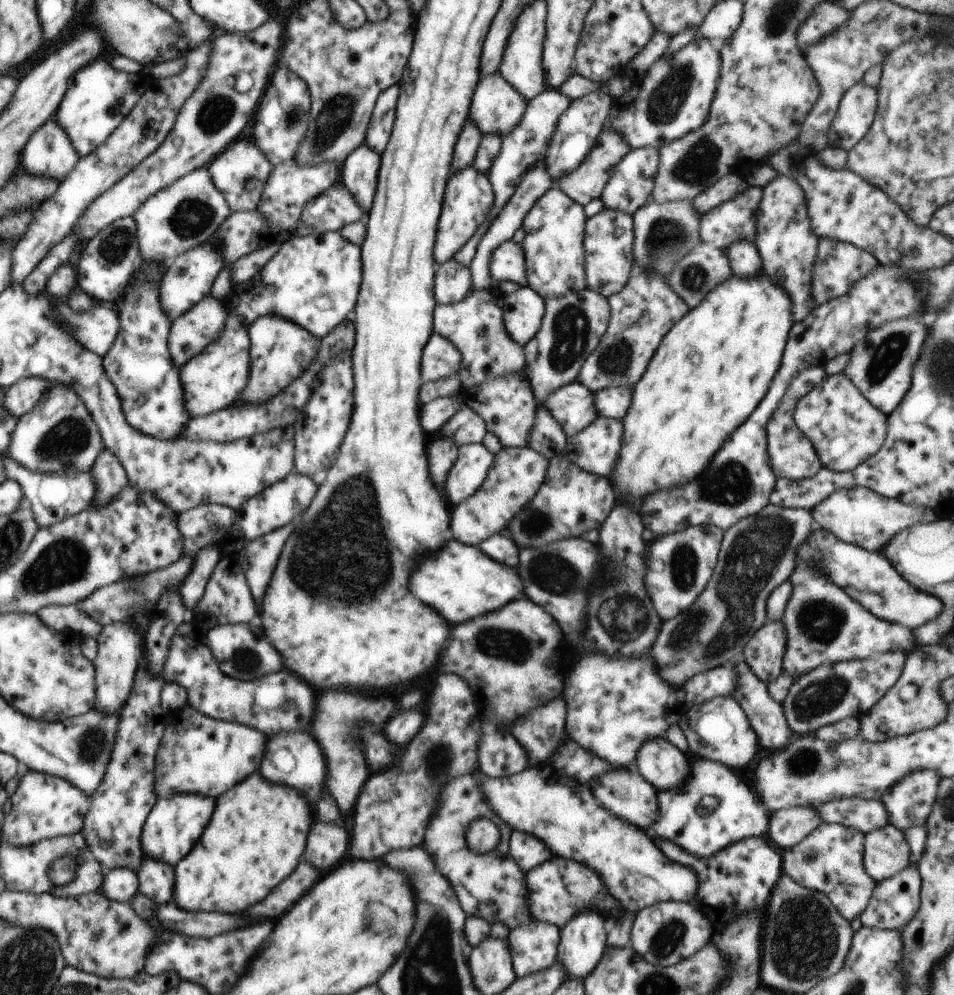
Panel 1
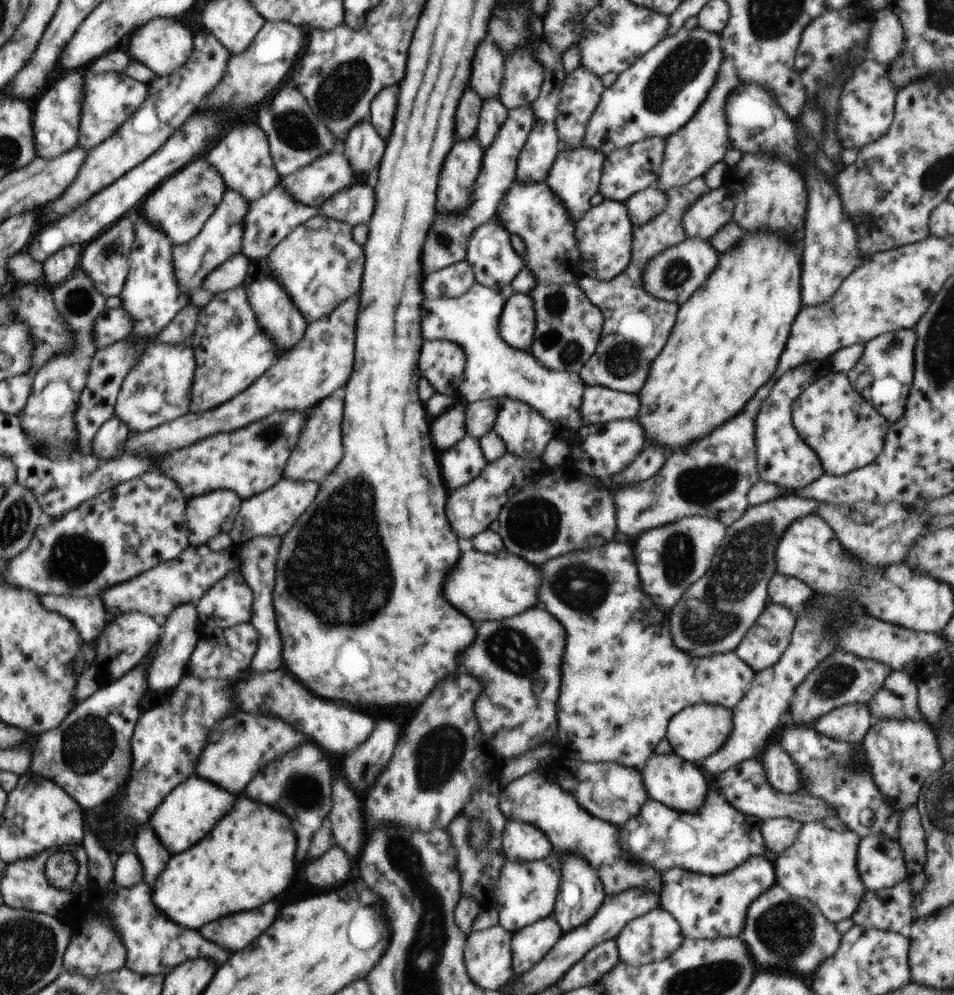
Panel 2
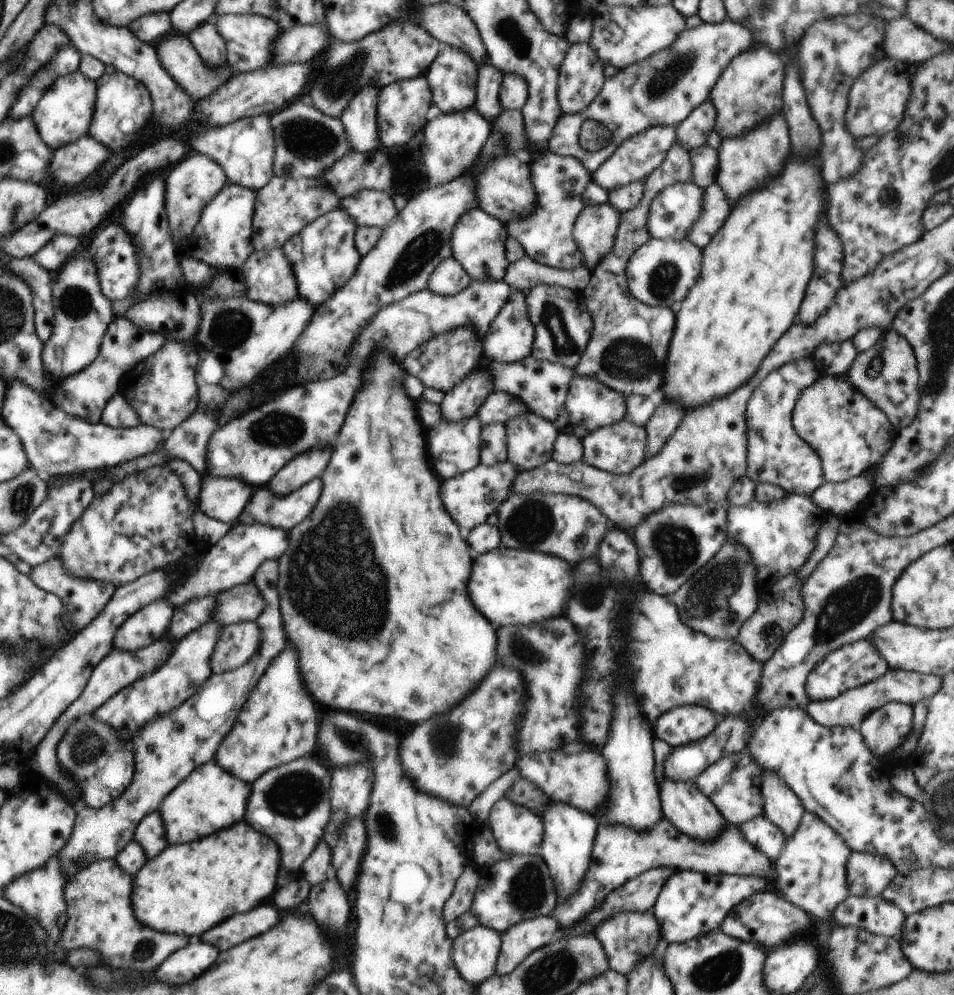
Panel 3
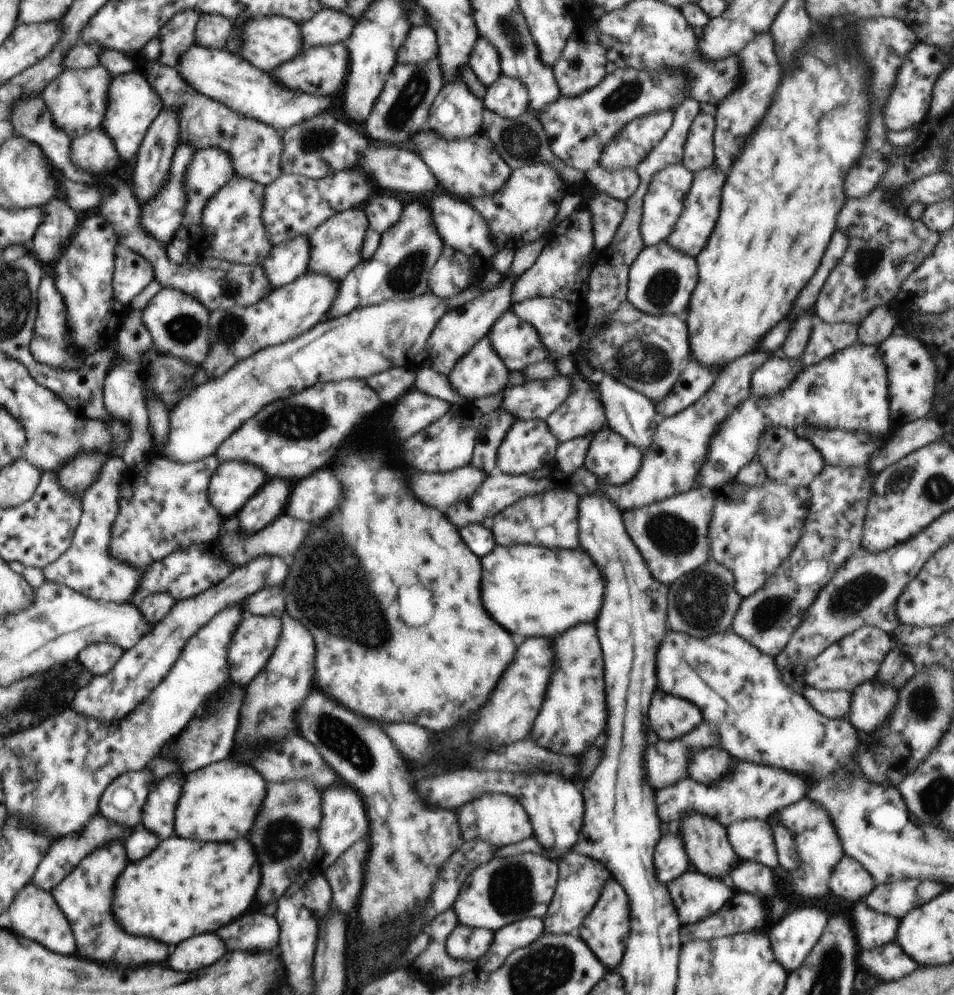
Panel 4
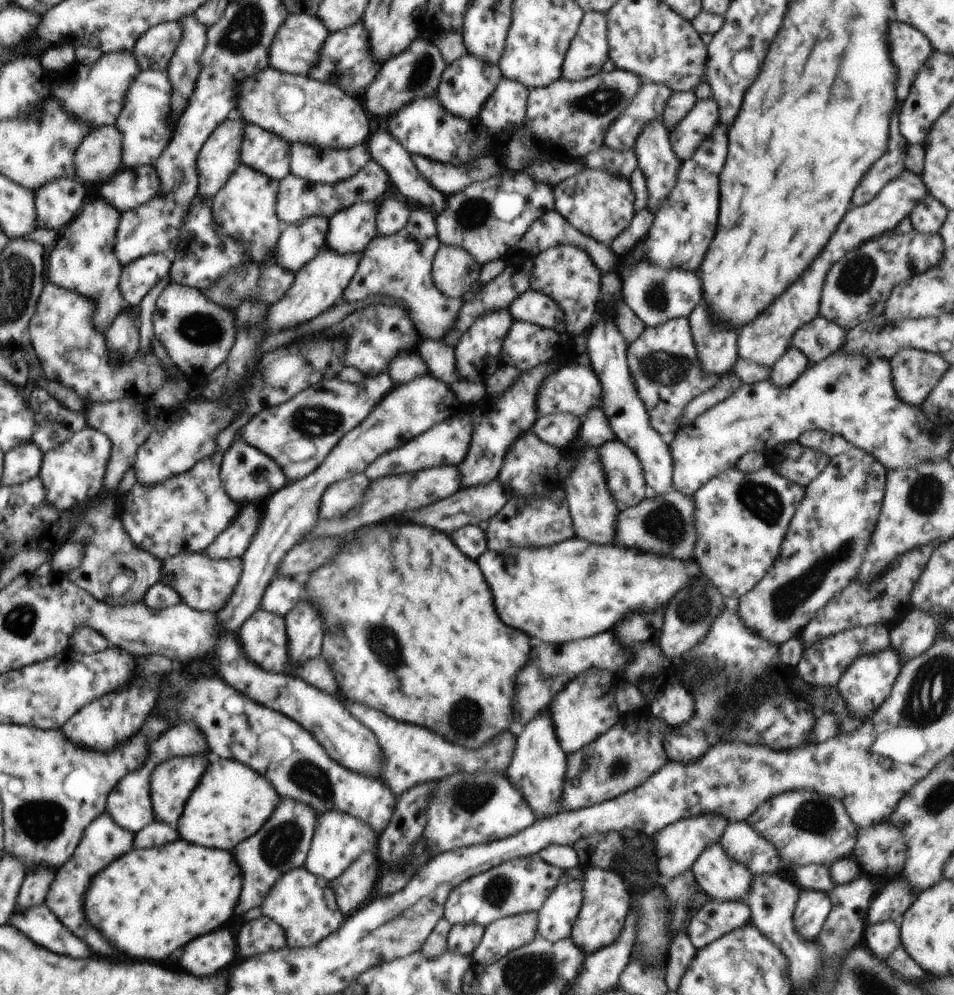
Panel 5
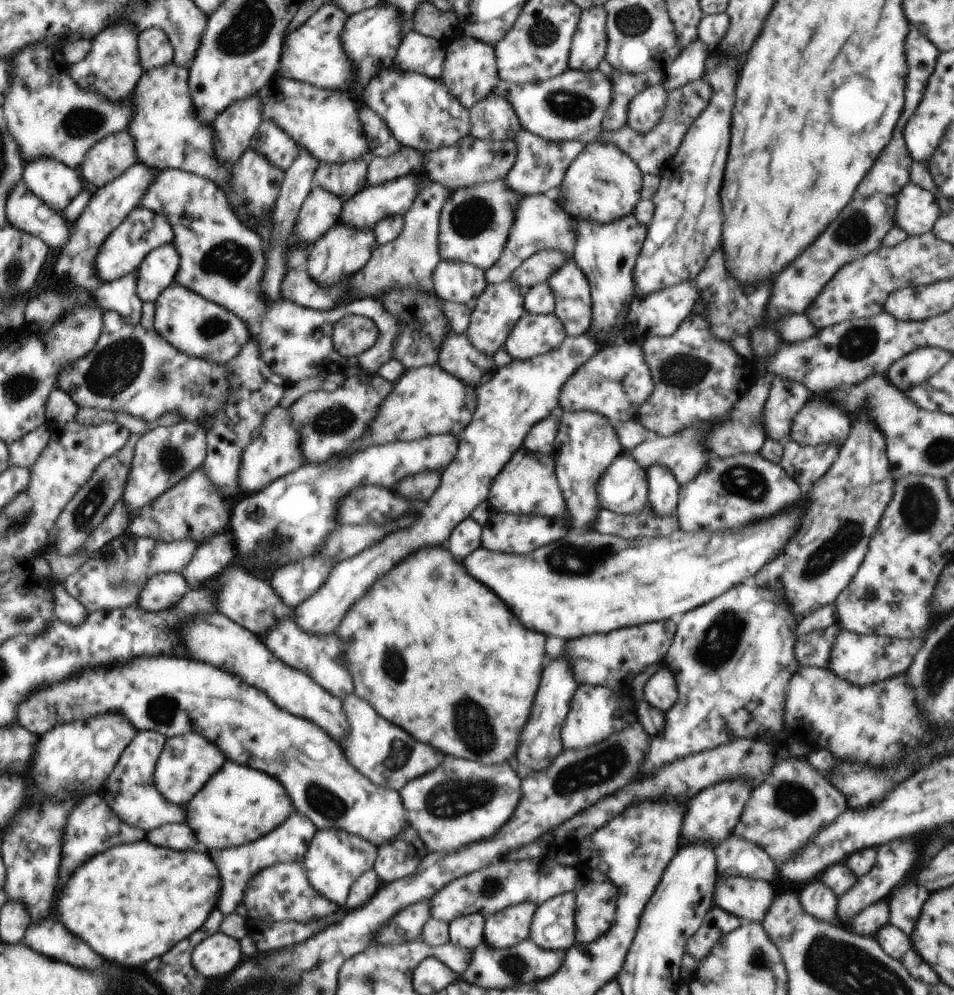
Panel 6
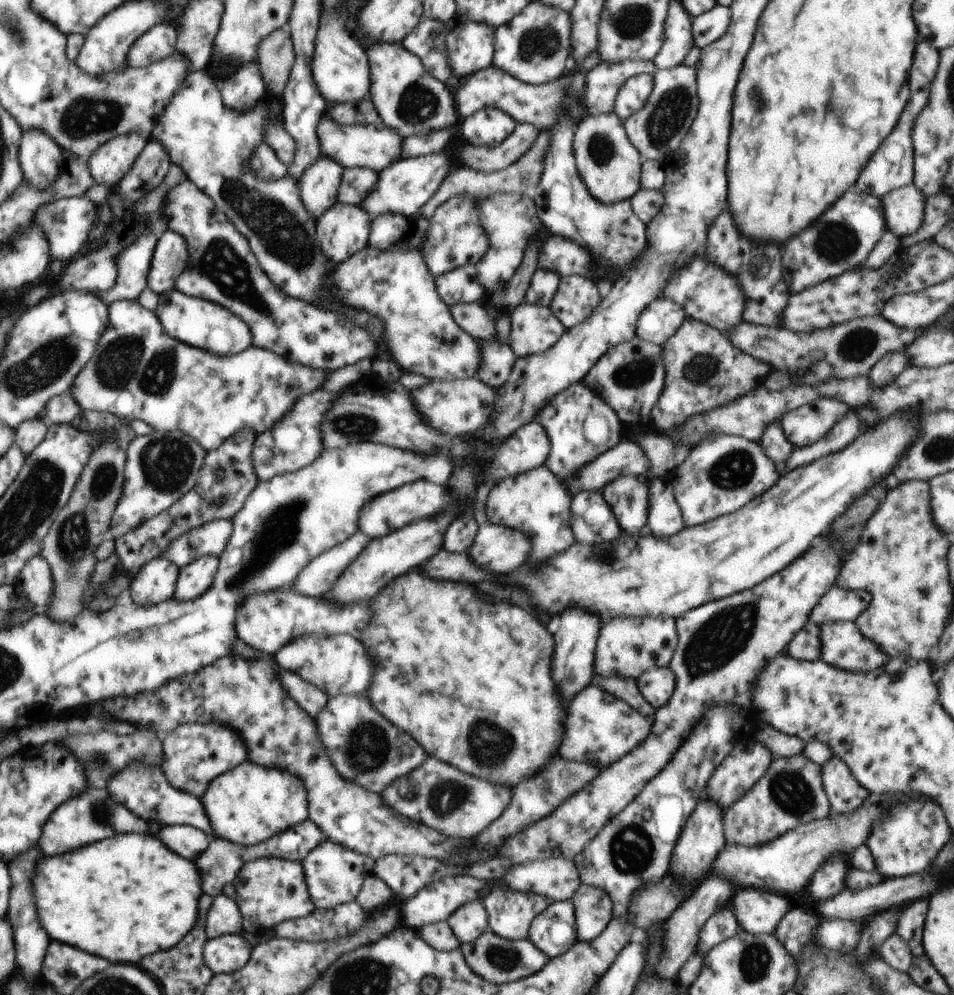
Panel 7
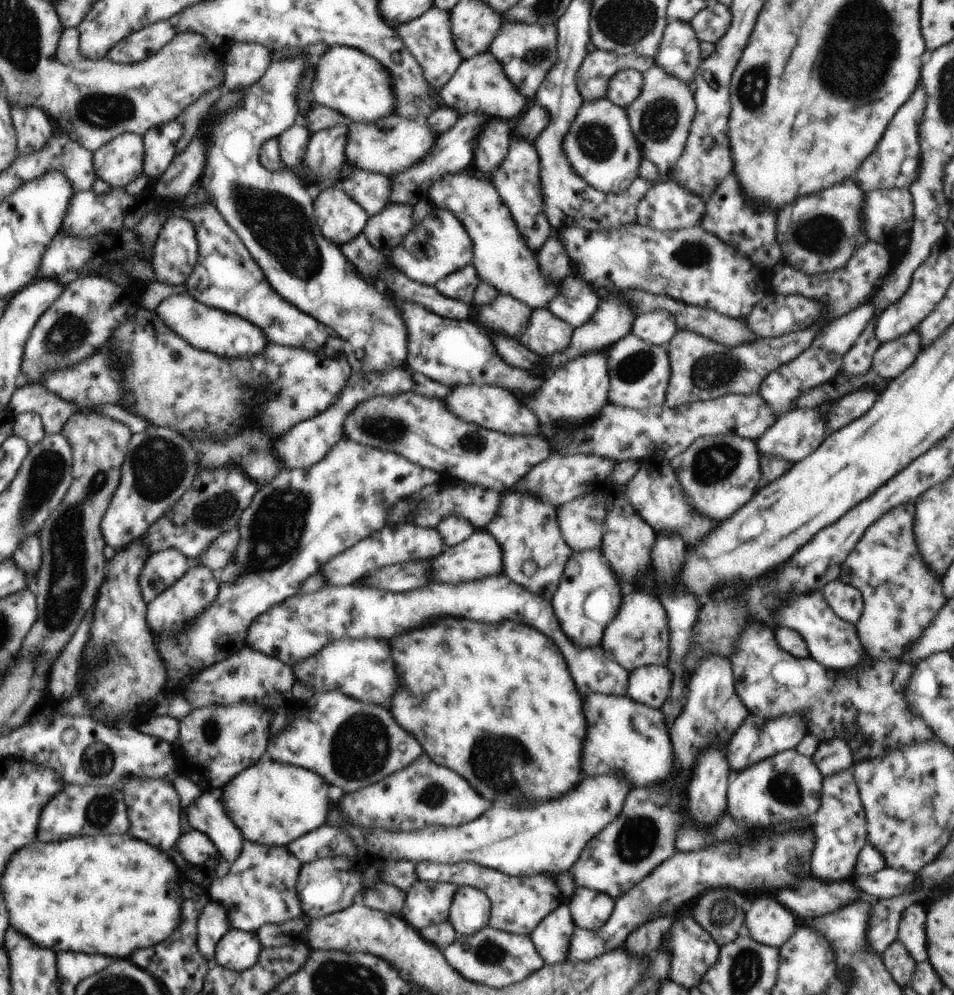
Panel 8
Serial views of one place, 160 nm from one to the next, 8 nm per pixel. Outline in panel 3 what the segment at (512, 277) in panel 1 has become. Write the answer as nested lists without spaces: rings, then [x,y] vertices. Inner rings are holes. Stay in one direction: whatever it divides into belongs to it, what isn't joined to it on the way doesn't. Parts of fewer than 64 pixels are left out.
[[[480,208],[470,210],[460,218],[451,236],[453,257],[462,265],[472,281],[482,283],[502,281],[510,264],[506,258],[505,242],[508,238],[507,226],[497,218],[488,216]]]

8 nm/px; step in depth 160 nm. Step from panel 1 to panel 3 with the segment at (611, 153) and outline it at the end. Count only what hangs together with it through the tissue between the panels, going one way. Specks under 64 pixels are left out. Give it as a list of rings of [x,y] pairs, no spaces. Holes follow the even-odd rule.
[[[549,150],[544,151],[539,159],[532,161],[529,167],[538,208],[532,213],[532,216],[526,219],[516,219],[512,223],[504,223],[507,226],[508,236],[517,238],[517,241],[524,247],[525,254],[539,263],[561,269],[582,266],[583,255],[574,240],[573,228],[577,216],[585,207],[583,195],[591,183],[592,174],[575,156],[560,156]]]

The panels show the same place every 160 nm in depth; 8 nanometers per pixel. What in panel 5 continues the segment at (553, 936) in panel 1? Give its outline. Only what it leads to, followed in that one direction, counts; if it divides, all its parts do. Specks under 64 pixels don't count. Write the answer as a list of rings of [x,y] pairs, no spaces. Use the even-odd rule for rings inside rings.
[[[527,912],[504,917],[488,926],[480,944],[471,954],[472,962],[489,965],[536,938],[538,913]]]

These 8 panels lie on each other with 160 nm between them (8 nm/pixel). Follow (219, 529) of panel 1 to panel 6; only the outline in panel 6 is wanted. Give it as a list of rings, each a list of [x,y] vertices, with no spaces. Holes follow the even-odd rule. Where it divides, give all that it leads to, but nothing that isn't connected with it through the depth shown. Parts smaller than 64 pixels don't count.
[[[274,408],[268,412],[268,420],[264,418],[260,438],[256,438],[242,454],[242,462],[238,468],[238,486],[244,492],[260,492],[264,486],[272,484],[274,480],[296,472],[302,466],[302,456],[298,448],[298,432],[290,422],[290,416],[284,408]]]

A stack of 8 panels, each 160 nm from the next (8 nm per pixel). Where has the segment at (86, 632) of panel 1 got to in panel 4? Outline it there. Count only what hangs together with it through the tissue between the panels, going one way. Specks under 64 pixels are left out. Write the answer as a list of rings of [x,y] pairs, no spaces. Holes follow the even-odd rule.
[[[121,455],[108,456],[102,465],[98,476],[83,492],[83,513],[78,523],[72,544],[66,552],[54,562],[42,569],[46,583],[56,583],[67,586],[92,600],[102,600],[110,603],[122,604],[130,596],[134,598],[143,571],[133,569],[126,563],[113,559],[108,552],[108,543],[111,537],[111,524],[119,511],[119,490],[127,469],[127,464]]]

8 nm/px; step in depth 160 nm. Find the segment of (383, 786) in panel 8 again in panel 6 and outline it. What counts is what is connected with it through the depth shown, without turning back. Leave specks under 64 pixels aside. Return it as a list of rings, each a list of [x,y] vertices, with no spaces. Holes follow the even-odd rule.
[[[448,758],[436,772],[416,778],[400,790],[408,822],[416,828],[430,852],[454,853],[468,845],[491,839],[510,820],[522,796],[521,779],[508,764],[478,764],[460,758]]]

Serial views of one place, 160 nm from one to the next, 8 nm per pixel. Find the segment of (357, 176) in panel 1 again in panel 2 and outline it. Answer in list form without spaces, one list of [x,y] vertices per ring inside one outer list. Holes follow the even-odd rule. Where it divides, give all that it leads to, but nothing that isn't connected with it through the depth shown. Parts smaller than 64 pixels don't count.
[[[368,122],[352,127],[343,143],[346,146],[344,156],[360,178],[366,178],[368,174],[378,170],[380,158],[386,150],[386,142],[376,134],[376,130]]]

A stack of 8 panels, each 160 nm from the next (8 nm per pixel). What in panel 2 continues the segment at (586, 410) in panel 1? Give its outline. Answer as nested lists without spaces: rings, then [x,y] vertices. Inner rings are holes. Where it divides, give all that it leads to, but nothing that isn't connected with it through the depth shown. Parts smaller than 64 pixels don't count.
[[[476,282],[466,294],[458,298],[424,300],[422,308],[424,340],[442,338],[455,342],[463,348],[467,361],[458,398],[464,403],[500,397],[521,400],[535,408],[554,425],[557,438],[573,443],[575,433],[583,424],[581,404],[586,386],[579,373],[558,372],[544,368],[531,352],[511,347],[501,339],[499,320],[504,305],[512,294],[511,285],[490,288]]]

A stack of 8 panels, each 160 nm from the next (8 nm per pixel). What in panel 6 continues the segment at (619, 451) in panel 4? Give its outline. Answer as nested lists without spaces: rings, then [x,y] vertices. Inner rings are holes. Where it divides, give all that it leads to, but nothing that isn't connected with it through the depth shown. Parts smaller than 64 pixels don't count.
[[[628,453],[614,458],[596,490],[602,509],[616,513],[638,514],[649,505],[647,470]]]

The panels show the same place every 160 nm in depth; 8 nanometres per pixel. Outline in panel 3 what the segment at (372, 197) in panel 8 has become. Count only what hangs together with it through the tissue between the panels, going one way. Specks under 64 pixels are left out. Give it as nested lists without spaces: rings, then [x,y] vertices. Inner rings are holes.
[[[292,100],[270,118],[275,138],[274,175],[318,180],[348,152],[346,131],[340,119],[320,112],[309,100]]]

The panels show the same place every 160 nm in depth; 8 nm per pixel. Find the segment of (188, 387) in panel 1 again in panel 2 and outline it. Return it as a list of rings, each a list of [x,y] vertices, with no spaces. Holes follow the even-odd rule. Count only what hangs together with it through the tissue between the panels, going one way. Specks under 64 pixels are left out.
[[[244,286],[216,293],[202,308],[195,324],[192,352],[196,366],[190,390],[190,412],[212,410],[244,392],[254,380],[260,378],[260,374],[272,366],[276,356],[274,344],[258,328],[256,315],[244,294]]]

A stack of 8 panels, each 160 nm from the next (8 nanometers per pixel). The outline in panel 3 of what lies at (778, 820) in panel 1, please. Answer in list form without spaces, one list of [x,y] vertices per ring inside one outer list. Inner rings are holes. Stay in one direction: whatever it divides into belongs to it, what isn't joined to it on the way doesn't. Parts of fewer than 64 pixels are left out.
[[[760,816],[760,818],[744,822],[740,828],[744,830],[745,839],[770,860],[775,861],[783,851],[787,838],[782,829],[776,828],[776,824],[770,818]]]

